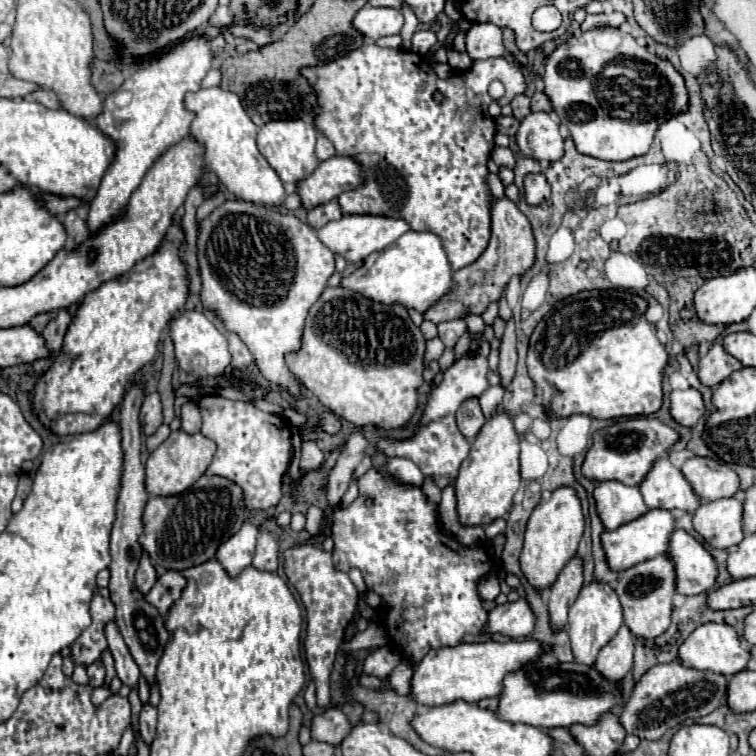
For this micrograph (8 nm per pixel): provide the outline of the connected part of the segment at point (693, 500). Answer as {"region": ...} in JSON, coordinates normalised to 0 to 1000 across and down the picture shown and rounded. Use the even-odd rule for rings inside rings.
{"region":[[[884,603],[865,608],[862,619],[847,638],[847,651],[857,672],[907,675],[918,677],[926,669],[926,659],[905,632],[905,627],[886,614]]]}

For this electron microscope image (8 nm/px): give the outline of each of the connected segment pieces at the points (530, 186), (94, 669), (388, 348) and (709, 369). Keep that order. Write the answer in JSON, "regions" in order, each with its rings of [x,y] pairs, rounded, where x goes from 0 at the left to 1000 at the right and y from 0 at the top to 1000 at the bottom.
{"regions":[[[[693,235],[693,265],[701,272],[714,272],[728,262],[725,238],[696,238]]],[[[130,876],[119,878],[114,886],[116,886],[116,894],[119,894],[119,907],[122,910],[130,910],[130,907],[138,905],[138,884]]],[[[447,378],[431,381],[410,407],[399,439],[399,458],[397,463],[378,468],[378,484],[389,497],[394,497],[399,511],[410,516],[444,550],[471,563],[495,561],[516,569],[540,561],[553,537],[553,511],[558,508],[561,489],[561,458],[563,450],[556,434],[545,429],[534,405],[511,405]]],[[[944,455],[923,479],[923,500],[931,511],[947,513],[955,503],[960,503],[968,492],[979,489],[979,479],[958,466],[952,455]]]]}

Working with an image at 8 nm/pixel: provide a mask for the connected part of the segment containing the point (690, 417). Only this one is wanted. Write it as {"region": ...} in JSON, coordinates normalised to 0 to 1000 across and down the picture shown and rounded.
{"region":[[[918,513],[889,516],[886,519],[886,550],[897,561],[915,566],[931,550],[929,521]]]}

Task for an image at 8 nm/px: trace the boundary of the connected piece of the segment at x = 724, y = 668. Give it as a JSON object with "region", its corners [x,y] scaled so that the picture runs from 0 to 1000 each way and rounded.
{"region":[[[931,825],[923,828],[899,854],[897,860],[897,870],[905,881],[910,884],[921,884],[921,886],[939,886],[947,892],[958,892],[958,894],[968,894],[979,886],[987,884],[989,876],[989,854],[981,852],[981,847],[976,844],[974,833],[968,828],[958,828],[958,825]]]}

